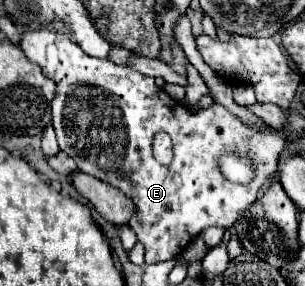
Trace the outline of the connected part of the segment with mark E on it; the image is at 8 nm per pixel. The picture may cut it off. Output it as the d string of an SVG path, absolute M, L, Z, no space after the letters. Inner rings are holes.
M55 20L35 32L21 28L21 50L31 62L39 64L41 72L57 86L51 110L59 148L77 162L81 172L93 174L95 178L119 188L127 198L133 200L135 214L131 216L129 226L135 230L137 240L145 246L145 264L157 264L179 256L185 246L209 226L231 228L233 222L249 208L249 204L253 204L263 182L277 172L279 154L287 144L285 138L273 128L259 130L249 126L221 104L213 104L207 110L191 114L181 102L169 98L163 88L157 88L151 76L145 76L129 66L117 66L109 60L87 56L77 44L69 40L69 34L63 32L63 26L65 24ZM157 132L167 132L173 140L175 158L171 166L159 164L153 156L151 142ZM221 152L249 156L255 164L253 180L249 184L233 184L225 180L219 170Z

